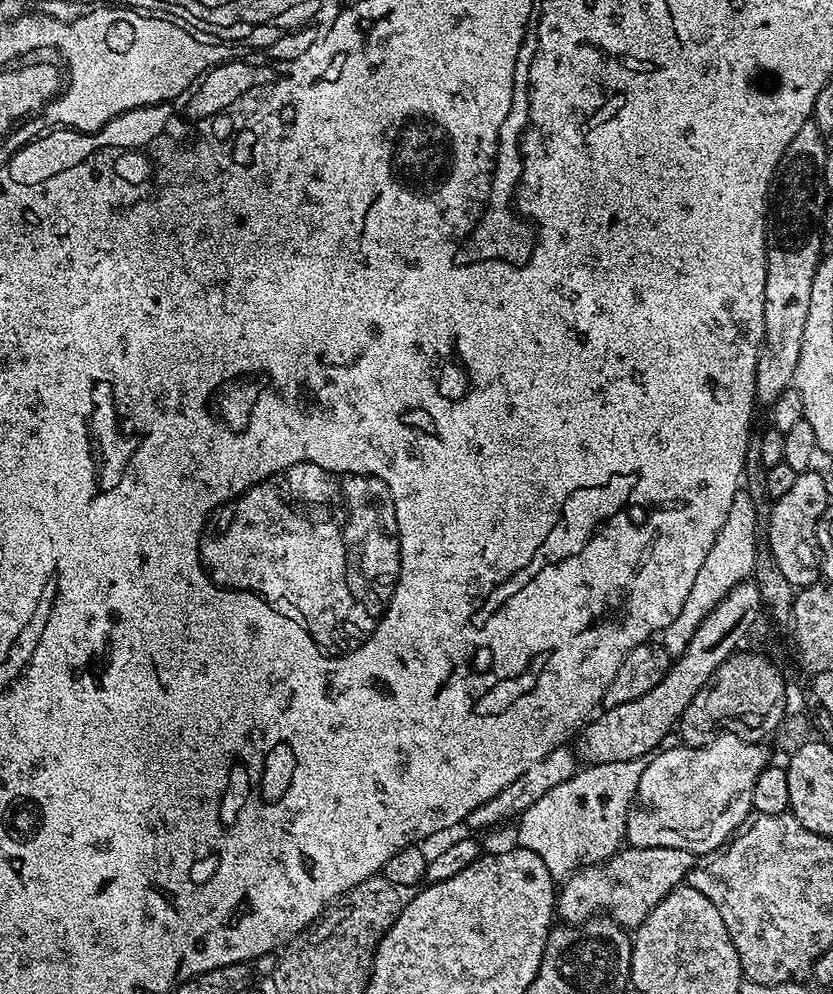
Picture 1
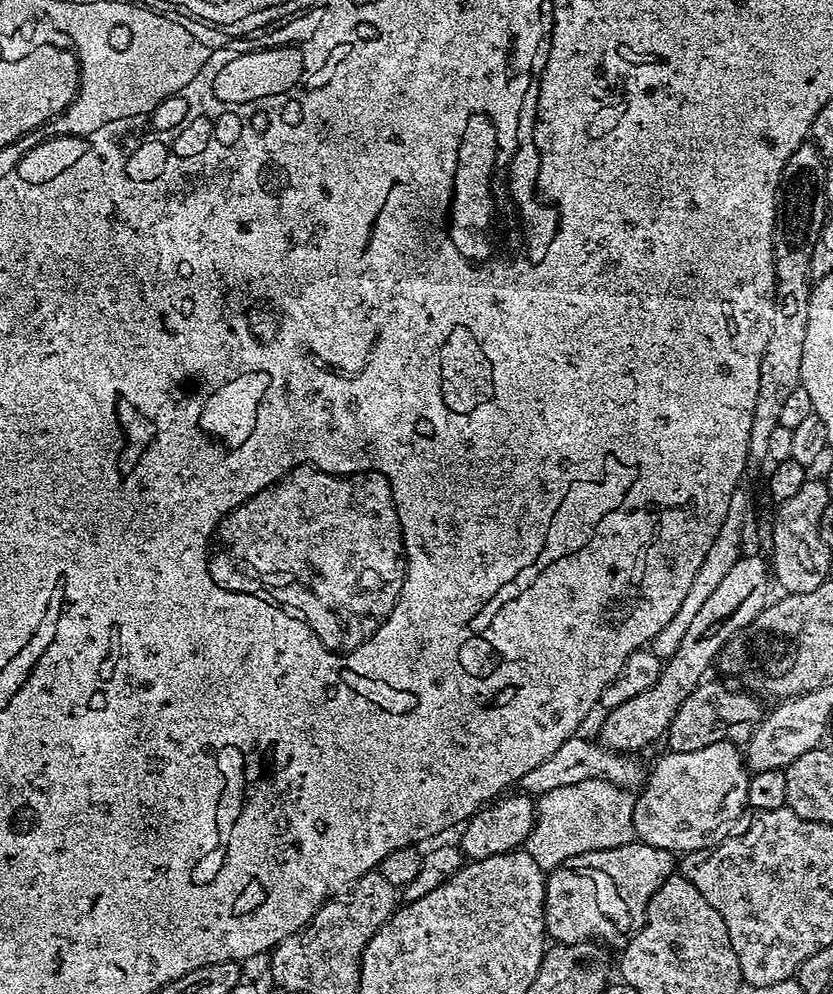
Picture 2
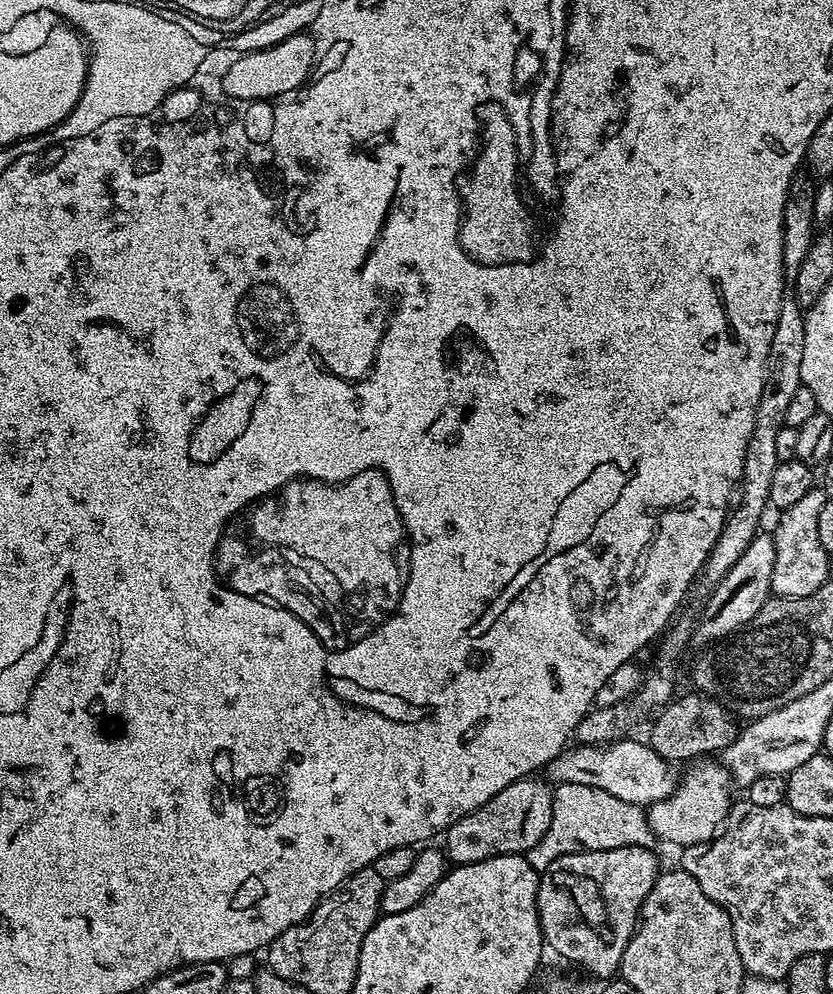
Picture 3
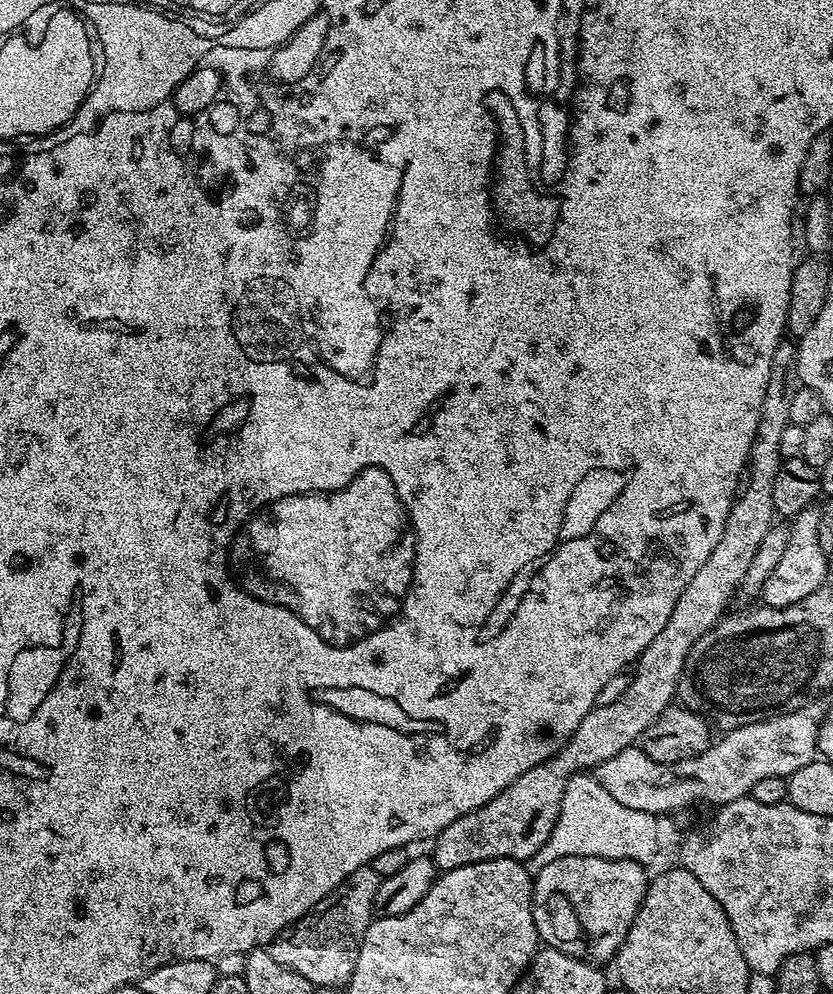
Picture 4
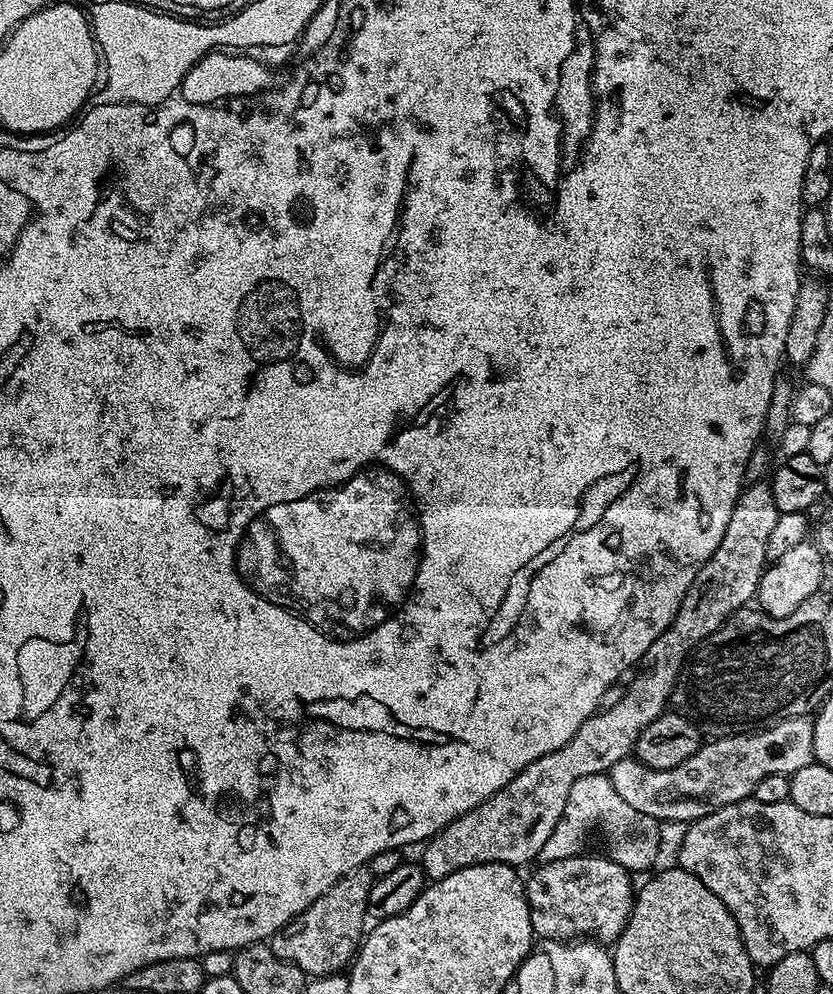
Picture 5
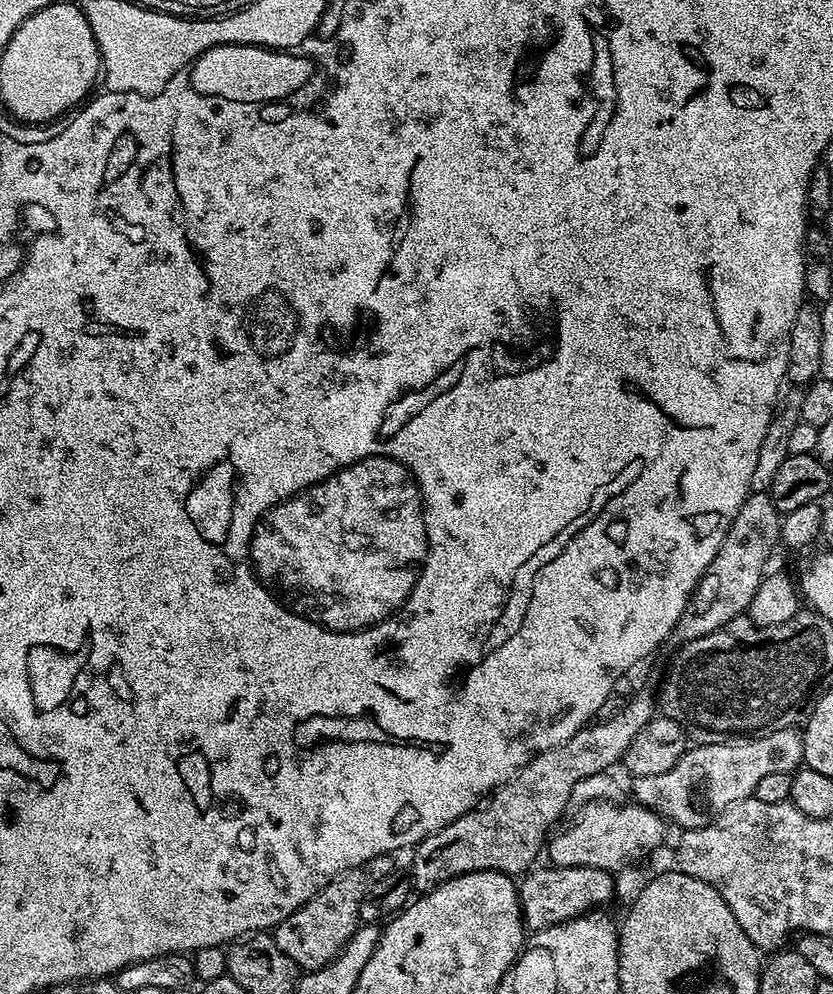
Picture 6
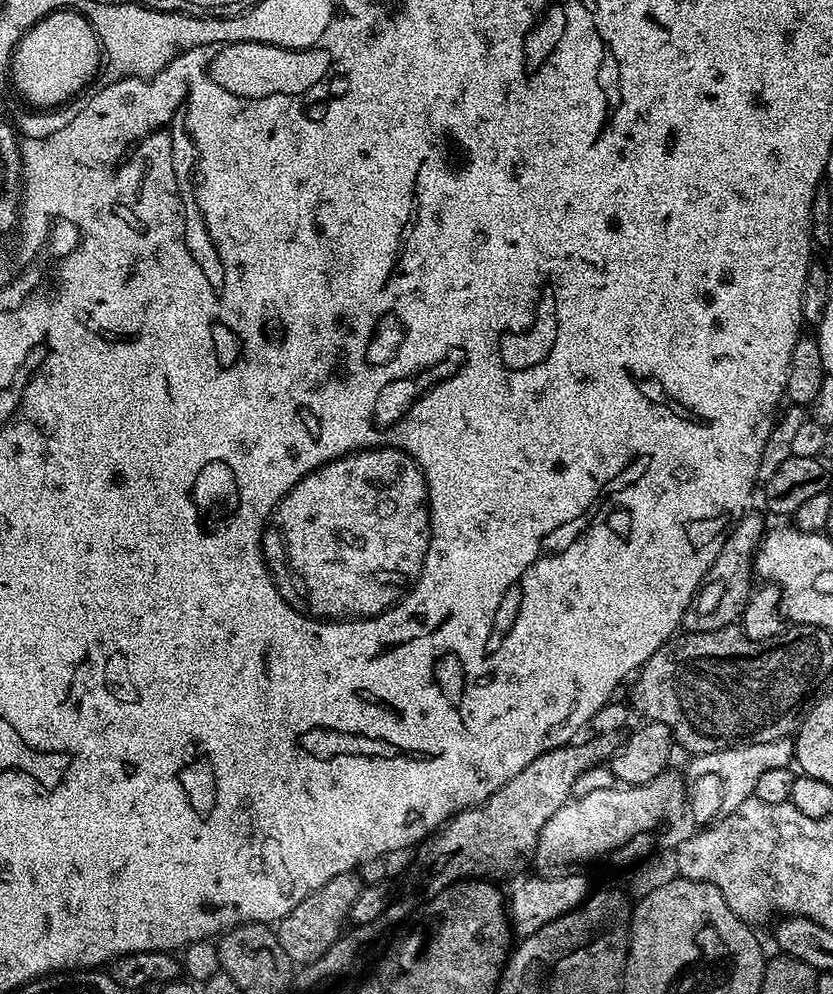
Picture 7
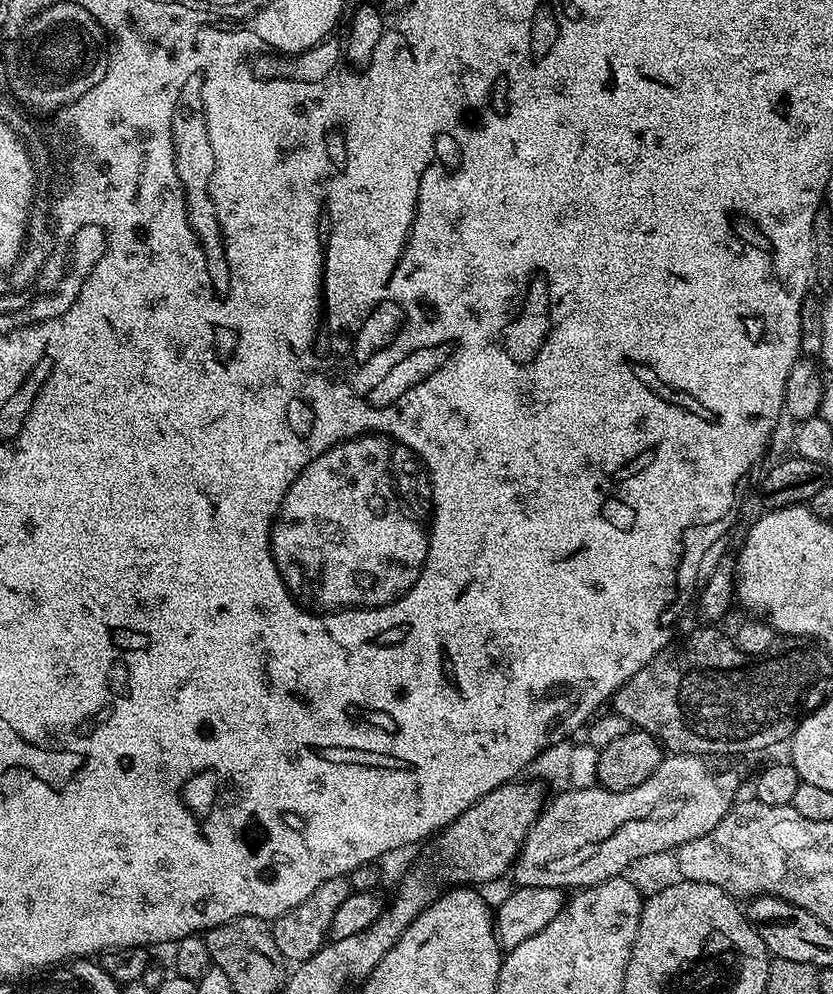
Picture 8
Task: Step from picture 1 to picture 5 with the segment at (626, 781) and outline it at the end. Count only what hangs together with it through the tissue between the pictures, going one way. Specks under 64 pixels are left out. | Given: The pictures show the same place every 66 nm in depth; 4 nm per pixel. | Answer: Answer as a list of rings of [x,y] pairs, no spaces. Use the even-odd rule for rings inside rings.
[[[599,772],[586,778],[578,778],[570,790],[570,798],[566,798],[566,810],[562,810],[562,818],[558,818],[558,826],[554,826],[554,834],[546,838],[546,846],[542,846],[539,859],[545,864],[581,855],[585,851],[584,843],[595,828],[600,828],[602,835],[608,839],[607,855],[616,864],[627,868],[629,873],[644,872],[647,868],[657,867],[656,859],[660,856],[661,821],[643,816],[630,802],[625,802],[614,790],[611,775]]]

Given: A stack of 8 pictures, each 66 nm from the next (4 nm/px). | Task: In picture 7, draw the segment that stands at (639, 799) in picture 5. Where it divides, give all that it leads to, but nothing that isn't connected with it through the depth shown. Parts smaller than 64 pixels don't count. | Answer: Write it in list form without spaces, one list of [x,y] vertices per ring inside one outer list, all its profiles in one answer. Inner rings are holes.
[[[785,738],[774,742],[754,742],[753,744],[736,744],[732,748],[723,748],[717,752],[702,752],[691,757],[688,769],[683,769],[682,775],[688,793],[688,802],[691,811],[701,821],[711,821],[712,816],[712,783],[720,787],[720,816],[728,816],[742,802],[752,797],[754,785],[758,777],[770,770],[789,767],[794,760],[794,744],[791,739]]]

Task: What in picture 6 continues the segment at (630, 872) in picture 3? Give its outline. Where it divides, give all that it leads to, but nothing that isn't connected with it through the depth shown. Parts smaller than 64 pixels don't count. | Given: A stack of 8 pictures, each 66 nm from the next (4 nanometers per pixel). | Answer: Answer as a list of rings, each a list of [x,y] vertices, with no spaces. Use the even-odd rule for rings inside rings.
[[[586,866],[547,867],[537,867],[529,871],[518,884],[520,911],[523,912],[524,923],[529,929],[549,928],[555,924],[564,924],[567,920],[585,916],[589,910],[604,906],[612,896],[613,873]]]

